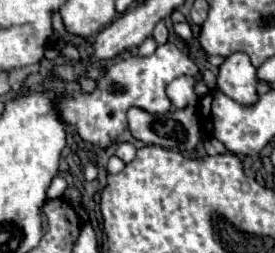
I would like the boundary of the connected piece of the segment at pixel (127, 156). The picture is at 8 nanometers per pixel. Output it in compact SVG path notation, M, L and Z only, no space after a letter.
M122 141L122 143L118 143L118 149L116 149L116 155L122 159L122 161L132 161L134 159L134 153L136 153L136 147L134 147L134 143L130 143L130 141Z

